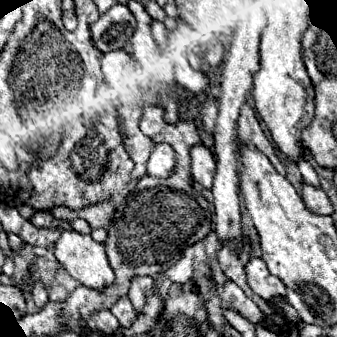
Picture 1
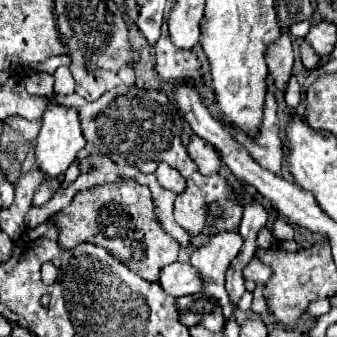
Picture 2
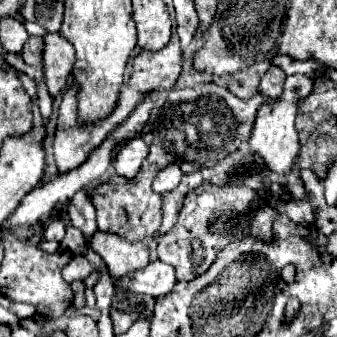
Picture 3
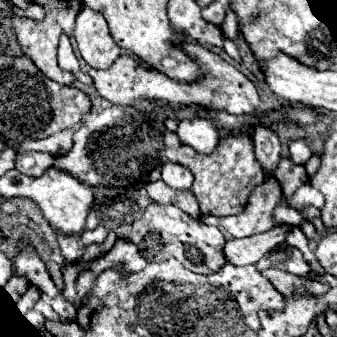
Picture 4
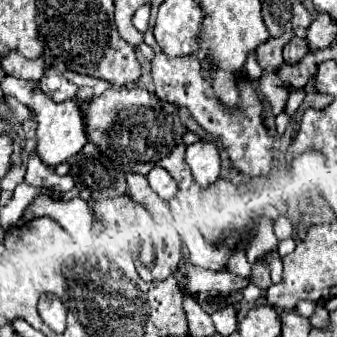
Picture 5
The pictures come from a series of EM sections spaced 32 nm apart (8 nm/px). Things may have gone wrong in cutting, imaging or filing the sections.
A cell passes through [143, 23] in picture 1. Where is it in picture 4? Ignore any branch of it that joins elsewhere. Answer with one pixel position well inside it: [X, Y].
[256, 219]

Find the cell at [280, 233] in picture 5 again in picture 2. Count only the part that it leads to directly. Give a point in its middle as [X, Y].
[283, 230]

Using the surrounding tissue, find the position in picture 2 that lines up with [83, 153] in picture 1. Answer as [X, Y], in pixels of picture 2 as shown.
[114, 229]

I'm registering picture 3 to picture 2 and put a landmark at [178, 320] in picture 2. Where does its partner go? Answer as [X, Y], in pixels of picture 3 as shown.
[158, 320]

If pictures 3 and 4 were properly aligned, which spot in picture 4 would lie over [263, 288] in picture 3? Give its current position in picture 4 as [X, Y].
[159, 321]

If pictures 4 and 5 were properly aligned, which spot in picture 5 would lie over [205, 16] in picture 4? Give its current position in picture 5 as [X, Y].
[283, 73]

